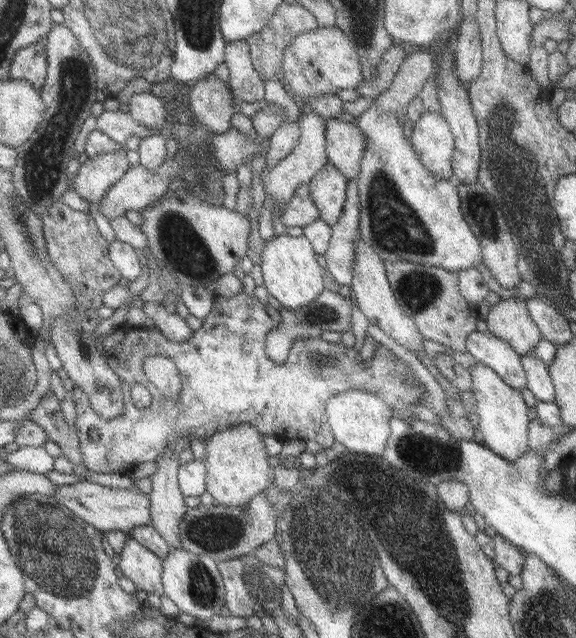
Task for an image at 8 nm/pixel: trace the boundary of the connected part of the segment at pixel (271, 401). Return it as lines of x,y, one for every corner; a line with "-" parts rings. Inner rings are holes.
241,289
232,298
221,300
215,305
215,311
203,321
200,330
195,331
184,343
171,343
165,338
165,333
155,325
147,328
121,325
111,335
104,335
100,347
103,355
108,358
110,369
122,380
125,412
111,421
105,421
91,407
90,400
82,396
81,390
74,389
76,428
80,438
82,461
87,470
95,473
126,473
139,463
156,462
170,446
174,446
175,441
183,437
187,436
189,442
199,439
208,441
219,431
227,431
233,426
244,424
253,425
261,432
261,436
275,434
282,445
287,444
290,439
306,440
313,441
329,451
334,440
326,425
324,407
331,396
341,391
365,391
375,394
391,408
391,415
401,420
413,418
412,407
419,404
417,398
421,396
420,391
425,391
424,387
413,375
413,371
384,347
377,347
371,359
360,360
353,349
347,349
339,342
327,343
321,338
309,337
294,341
282,365
274,363
273,359
266,355
266,351
263,351
263,335
269,335
269,313
272,310
269,305
261,305
259,301
255,301
255,297
249,295
249,290
-
157,355
167,357
178,368
182,376
179,398
162,396
161,391
147,378
144,364
147,359
-
136,386
144,386
153,395
151,406
145,409
135,406
131,395
-
91,429
95,429
100,435
96,442
91,437

